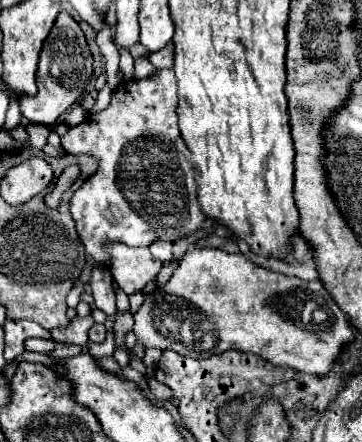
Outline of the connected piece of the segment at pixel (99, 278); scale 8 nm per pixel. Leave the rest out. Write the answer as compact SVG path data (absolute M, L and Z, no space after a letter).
M95 266L93 274L91 274L91 292L93 292L93 308L103 310L107 316L115 316L117 308L115 308L115 294L111 290L111 272L107 266Z

